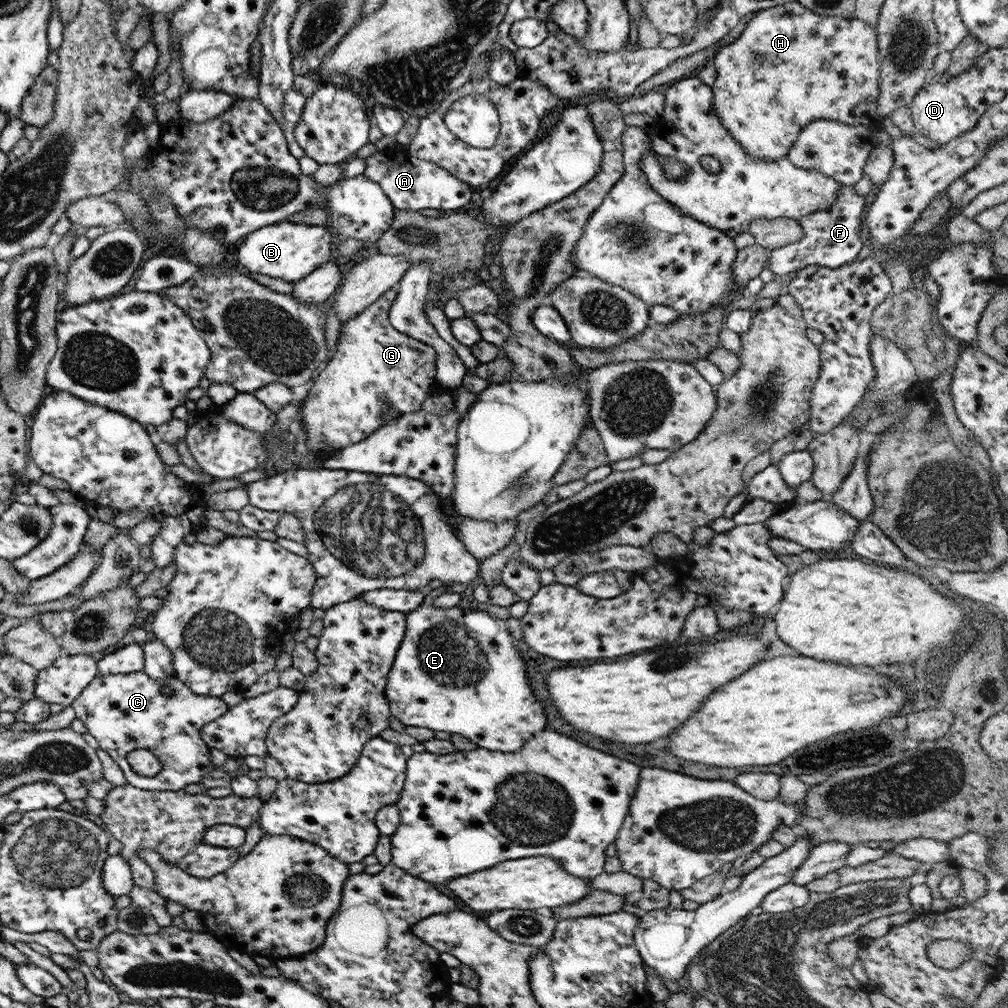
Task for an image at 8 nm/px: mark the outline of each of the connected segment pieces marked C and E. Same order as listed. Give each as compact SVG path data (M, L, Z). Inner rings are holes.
M143 671L130 672L127 674L107 674L96 677L79 693L77 698L69 705L75 717L85 726L89 733L98 742L98 748L104 750L119 766L125 780L141 790L170 790L178 791L201 782L204 776L208 776L213 765L210 763L210 748L201 740L199 731L201 728L219 719L220 715L227 713L227 705L220 697L211 695L193 694L183 681L173 674L162 679L149 678ZM161 686L170 686L173 692L169 696L160 693ZM131 750L149 750L159 761L161 770L154 776L145 777L133 771L125 756Z
M430 603L422 604L418 608L411 610L405 614L405 631L399 649L397 649L394 662L386 676L386 688L384 697L392 718L401 722L405 728L409 726L426 728L431 731L440 731L448 734L459 734L476 744L479 748L487 750L510 753L519 750L526 740L529 740L535 733L545 730L545 710L543 705L533 698L531 687L527 684L525 678L525 668L523 668L523 660L517 653L514 646L514 639L507 631L507 626L503 620L493 620L481 607L476 607L470 603L463 603L452 608L433 607Z

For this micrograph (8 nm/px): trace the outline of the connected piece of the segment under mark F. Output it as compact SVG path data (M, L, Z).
M840 185L835 202L827 210L812 212L797 220L800 229L803 229L803 237L799 241L767 251L767 266L778 279L781 275L807 266L835 268L851 262L864 244L861 237L862 219L868 201L867 197L855 192L853 185Z

